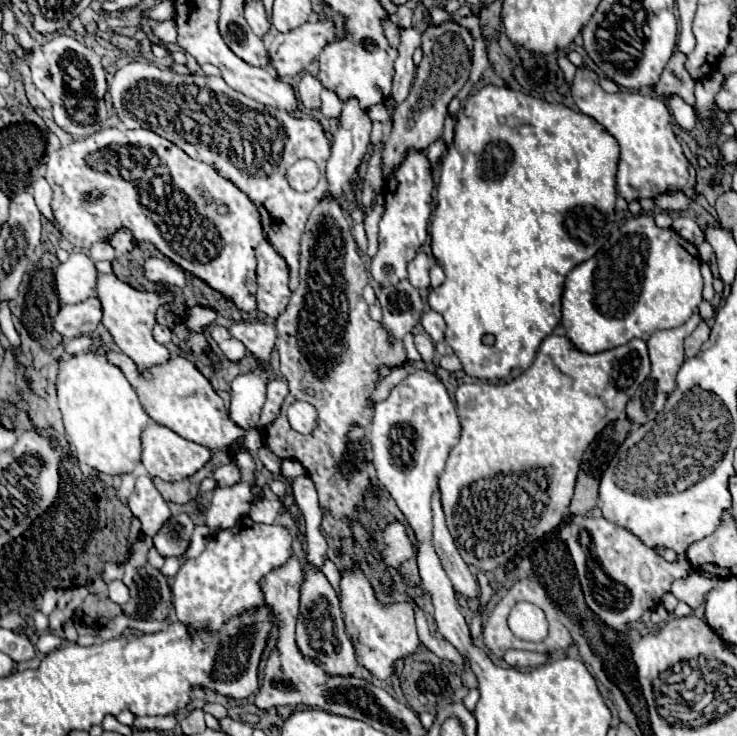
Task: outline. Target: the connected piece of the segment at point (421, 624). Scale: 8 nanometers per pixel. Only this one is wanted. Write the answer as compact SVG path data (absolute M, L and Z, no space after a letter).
M416 608L416 626L418 626L418 636L420 636L420 640L422 640L422 644L424 644L428 650L432 650L438 658L456 664L456 666L464 672L464 660L462 660L462 656L458 654L458 650L456 650L448 640L430 636L426 618L424 618L424 614L422 614L420 608Z

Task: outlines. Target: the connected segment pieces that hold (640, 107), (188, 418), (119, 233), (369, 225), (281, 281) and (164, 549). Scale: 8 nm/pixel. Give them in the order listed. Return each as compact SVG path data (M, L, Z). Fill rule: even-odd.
M586 66L576 70L572 96L576 108L604 126L604 130L620 144L616 188L626 198L626 202L656 198L670 188L680 190L688 182L688 160L682 152L682 146L676 142L670 124L670 112L664 100L636 92L608 94L598 86L598 76Z
M108 350L106 354L108 354L108 360L112 364L116 364L124 372L128 382L134 386L134 390L138 392L138 398L142 402L142 408L150 416L152 422L166 426L166 428L174 430L178 436L198 442L210 450L212 448L220 448L220 450L232 448L232 444L236 444L236 440L240 440L240 444L244 444L244 448L248 448L248 452L256 452L260 448L260 444L262 444L260 430L252 428L252 432L240 432L240 428L236 428L236 424L232 424L222 398L214 392L210 382L196 370L196 366L192 362L188 362L186 358L182 358L182 356L170 358L168 362L158 364L156 368L140 370L140 368L136 368L134 360L124 356L122 352Z
M120 228L110 236L110 244L118 252L130 252L134 248L134 238L126 228Z
M382 194L378 196L378 202L376 202L376 208L370 212L370 216L364 218L364 228L366 228L366 236L368 236L368 256L376 256L376 250L378 250L378 220L382 216L384 208L382 208Z
M264 240L256 248L258 258L258 310L268 314L270 318L276 318L290 300L288 290L288 268L282 256L270 246L268 240Z
M186 514L172 516L162 526L162 530L154 536L154 546L164 558L166 556L180 556L188 548L188 540L190 540L192 530L194 530L194 524Z

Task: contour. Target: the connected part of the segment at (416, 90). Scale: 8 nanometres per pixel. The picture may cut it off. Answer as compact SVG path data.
M458 22L428 26L422 32L420 48L424 52L424 58L418 66L418 74L412 84L410 96L402 104L396 104L394 108L392 132L384 146L384 176L388 176L400 164L400 160L408 154L408 150L424 150L436 138L442 136L448 104L466 84L470 74L472 46L474 46L474 36Z

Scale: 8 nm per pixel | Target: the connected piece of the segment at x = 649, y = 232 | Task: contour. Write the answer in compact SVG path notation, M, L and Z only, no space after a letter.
M642 212L622 224L620 238L608 242L596 256L578 264L568 276L562 292L562 324L566 336L582 352L602 352L626 344L632 338L648 340L654 330L676 328L684 324L702 302L700 256L694 244L684 240L672 228L654 224L652 214Z

